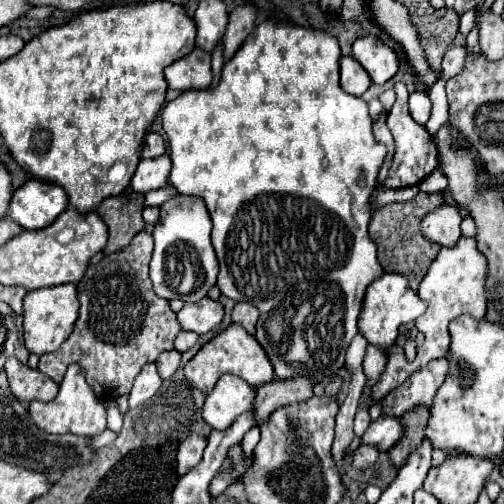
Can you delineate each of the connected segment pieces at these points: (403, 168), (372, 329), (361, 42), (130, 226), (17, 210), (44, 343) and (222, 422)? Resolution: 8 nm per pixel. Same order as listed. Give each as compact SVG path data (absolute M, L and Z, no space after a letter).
M396 82L394 90L396 90L396 104L388 112L388 128L394 136L396 154L394 154L394 164L390 168L390 174L380 184L380 190L398 190L398 188L406 188L406 186L416 186L432 170L438 168L438 152L436 152L436 144L434 144L432 136L428 134L428 130L424 126L414 122L414 118L408 112L408 90L406 90L406 86L402 82Z
M384 272L378 280L374 280L366 288L364 306L362 306L360 316L358 316L358 330L368 340L368 344L388 348L396 342L398 328L404 324L412 324L420 314L424 314L424 308L426 308L426 304L410 288L410 284L408 284L408 280L404 280L404 276Z
M378 36L358 38L352 46L352 56L364 66L372 84L386 84L400 66L396 52L388 44L384 44Z
M136 192L130 196L120 194L108 198L96 206L96 214L108 226L108 244L104 246L104 254L126 248L130 240L140 230L144 230L142 210L144 210L144 194Z
M32 178L14 192L10 216L26 230L40 230L52 224L66 208L68 196L62 186Z
M74 284L52 286L44 290L32 290L24 296L24 342L32 354L48 354L60 348L60 344L72 334L74 322L78 318L78 296Z
M222 374L210 394L206 394L202 418L214 430L228 428L236 416L252 406L254 390L234 374Z

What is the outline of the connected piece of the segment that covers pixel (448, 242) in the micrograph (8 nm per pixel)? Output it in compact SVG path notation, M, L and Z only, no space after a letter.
M440 206L440 210L430 212L422 220L422 234L440 242L442 246L452 246L460 238L460 214L456 206Z

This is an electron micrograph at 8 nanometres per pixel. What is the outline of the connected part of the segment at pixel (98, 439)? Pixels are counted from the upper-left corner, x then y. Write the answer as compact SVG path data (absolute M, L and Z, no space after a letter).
M106 429L104 430L103 433L92 437L90 445L95 449L100 449L103 448L104 446L108 446L109 444L112 444L112 442L114 442L117 436L118 435L114 434L114 432Z

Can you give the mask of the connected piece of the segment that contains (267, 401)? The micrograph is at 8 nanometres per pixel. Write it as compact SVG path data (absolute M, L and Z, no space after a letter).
M294 376L290 380L278 380L274 378L268 384L262 384L256 392L256 418L258 426L274 412L276 408L296 402L296 400L306 400L312 396L312 380L304 376Z

